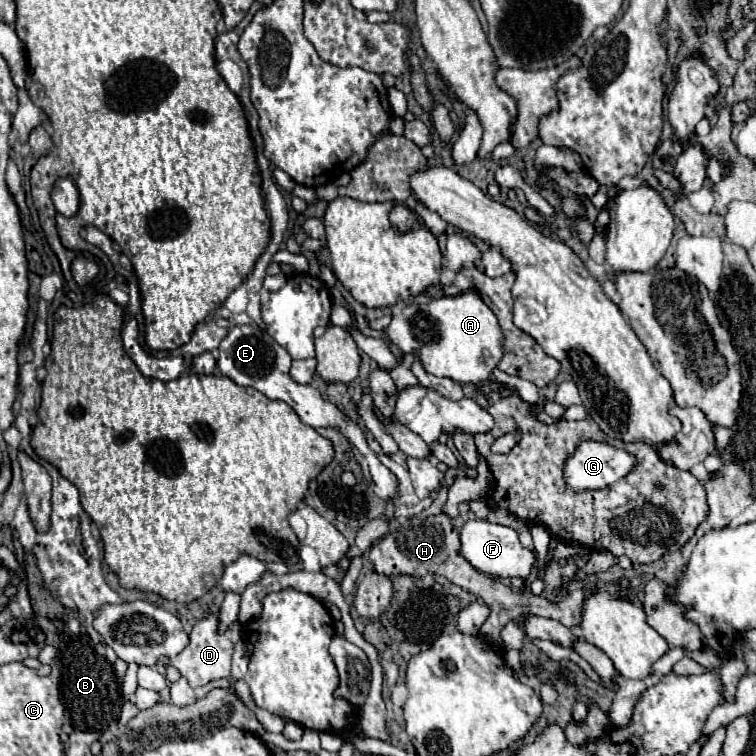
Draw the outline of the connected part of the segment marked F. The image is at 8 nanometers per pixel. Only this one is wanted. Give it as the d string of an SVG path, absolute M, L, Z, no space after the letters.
M468 520L460 532L460 538L462 538L460 554L476 570L490 574L490 576L500 576L500 578L520 576L526 580L530 576L532 568L536 566L536 560L538 560L538 552L524 548L518 540L518 532L510 526L492 524L488 520Z

